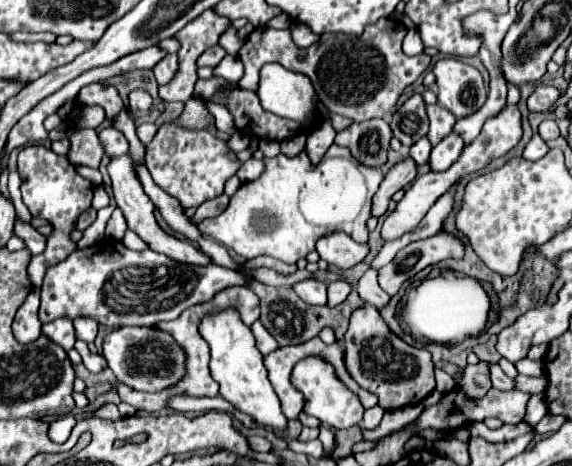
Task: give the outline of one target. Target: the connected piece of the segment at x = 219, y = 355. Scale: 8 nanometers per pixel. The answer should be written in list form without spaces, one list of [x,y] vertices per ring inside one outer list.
[[[228,307],[216,313],[206,313],[200,323],[200,335],[210,347],[210,375],[220,385],[220,395],[242,413],[252,415],[260,425],[286,429],[286,417],[282,415],[278,395],[266,377],[262,353],[256,349],[254,335],[250,327],[240,321],[238,311]]]

